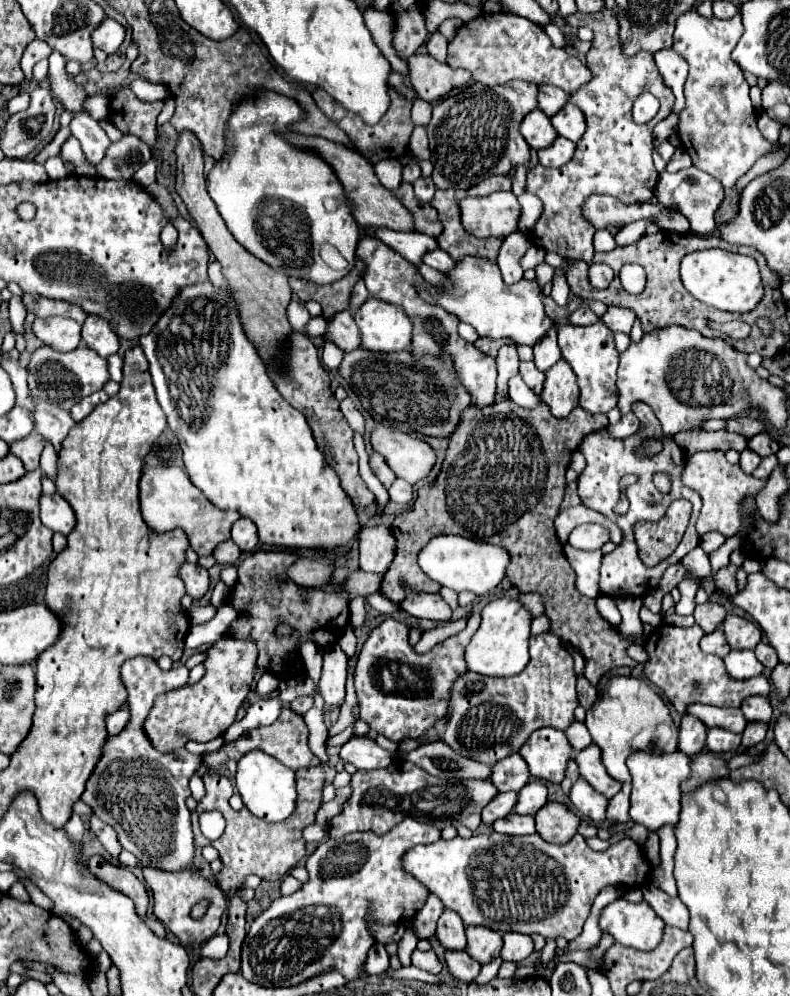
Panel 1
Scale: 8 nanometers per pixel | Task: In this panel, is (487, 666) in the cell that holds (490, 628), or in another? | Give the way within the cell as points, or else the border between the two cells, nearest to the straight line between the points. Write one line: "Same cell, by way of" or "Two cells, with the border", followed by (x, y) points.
Same cell, by way of (496, 650)

